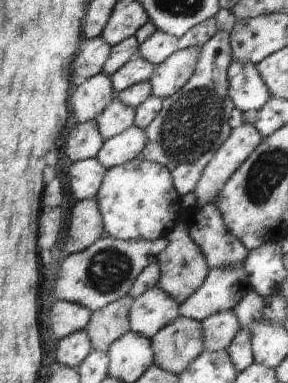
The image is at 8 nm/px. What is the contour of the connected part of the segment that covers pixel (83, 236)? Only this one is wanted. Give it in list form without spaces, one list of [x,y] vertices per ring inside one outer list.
[[[85,199],[75,203],[71,208],[71,219],[69,220],[67,234],[72,241],[63,242],[65,254],[87,250],[89,246],[105,235],[97,199]]]

